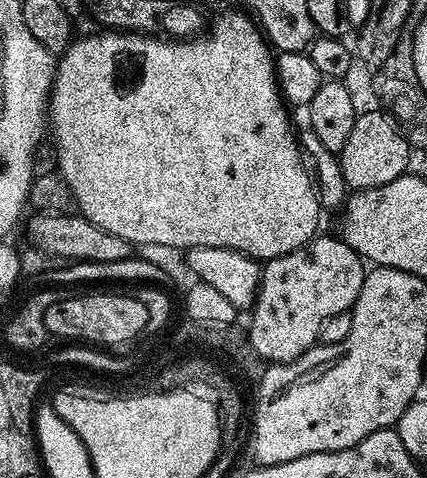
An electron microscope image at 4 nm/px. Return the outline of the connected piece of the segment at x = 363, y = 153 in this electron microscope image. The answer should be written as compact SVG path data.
M376 109L370 110L369 113L361 112L357 116L354 128L346 138L346 147L342 147L338 154L342 175L346 179L349 190L352 191L394 183L394 179L405 176L409 172L408 141L400 132L399 124L387 112Z

